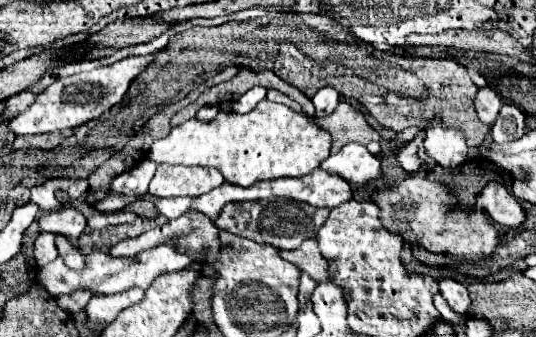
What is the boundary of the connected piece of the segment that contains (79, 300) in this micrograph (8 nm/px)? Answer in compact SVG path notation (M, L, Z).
M77 290L69 296L57 296L55 302L59 304L59 308L63 308L63 312L69 312L69 314L77 314L85 308L87 300L91 298L93 294L89 290Z

